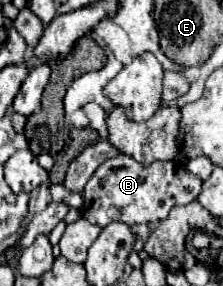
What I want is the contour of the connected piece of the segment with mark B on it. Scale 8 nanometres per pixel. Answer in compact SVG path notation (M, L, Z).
M118 155L106 159L86 183L82 193L82 217L92 225L106 227L114 221L122 221L126 225L136 223L156 223L168 217L168 211L176 205L188 205L196 199L202 189L202 181L194 175L188 175L182 161L156 161L148 167L128 159L126 155Z

